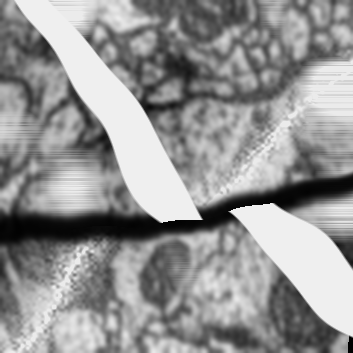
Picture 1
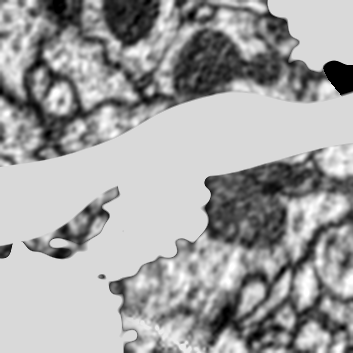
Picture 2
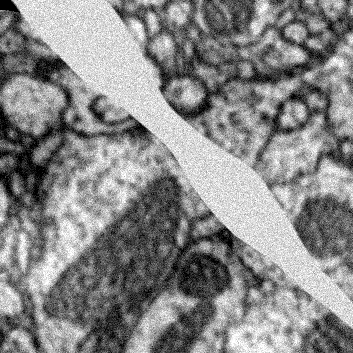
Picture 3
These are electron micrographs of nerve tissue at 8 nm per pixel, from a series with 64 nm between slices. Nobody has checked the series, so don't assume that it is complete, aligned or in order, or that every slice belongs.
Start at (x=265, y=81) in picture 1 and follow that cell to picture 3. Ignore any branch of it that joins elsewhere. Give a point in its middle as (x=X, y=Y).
(x=316, y=44)

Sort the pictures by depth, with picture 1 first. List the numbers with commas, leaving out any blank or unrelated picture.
1, 3, 2

